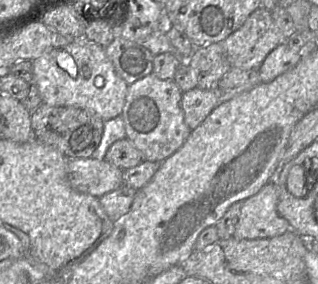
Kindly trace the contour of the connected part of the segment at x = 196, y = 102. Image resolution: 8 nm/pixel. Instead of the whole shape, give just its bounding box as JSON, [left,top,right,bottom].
[181,87,218,130]

